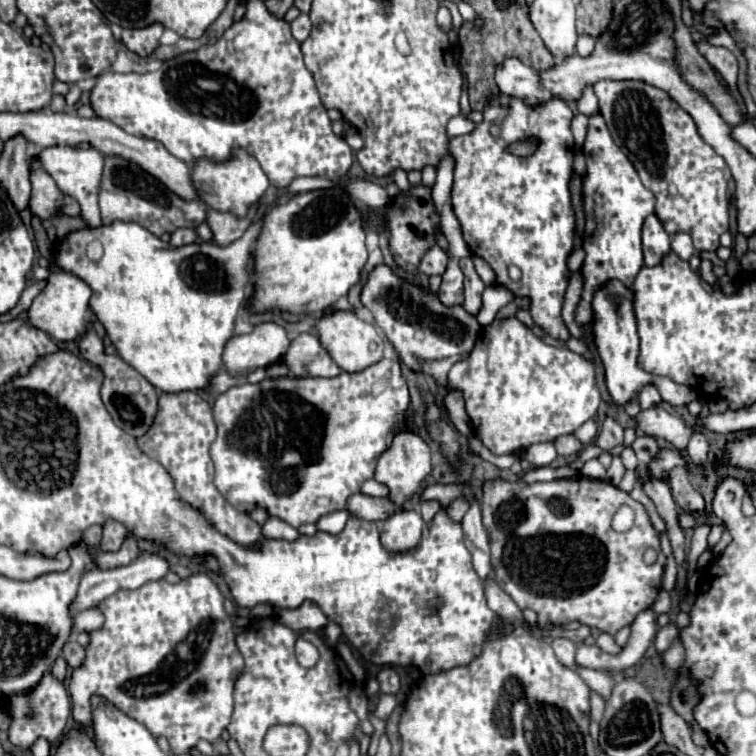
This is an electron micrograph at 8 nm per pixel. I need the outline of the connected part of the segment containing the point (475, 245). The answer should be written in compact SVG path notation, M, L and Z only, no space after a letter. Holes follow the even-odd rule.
M500 93L488 99L482 115L482 123L472 133L450 141L450 153L456 159L452 205L462 225L464 241L474 255L492 267L496 285L510 289L514 297L530 299L530 315L546 335L568 341L570 331L562 319L562 303L576 229L570 199L570 181L574 175L570 123L574 113L560 99L532 109L524 101ZM530 137L540 139L534 155L514 157L506 153L512 141ZM512 265L522 273L516 281L508 275Z

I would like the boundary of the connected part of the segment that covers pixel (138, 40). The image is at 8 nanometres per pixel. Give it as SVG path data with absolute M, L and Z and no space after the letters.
M154 23L146 29L124 29L122 31L122 43L134 51L136 55L140 55L142 59L152 55L152 51L158 47L158 41L160 41L160 35L162 35L164 27Z

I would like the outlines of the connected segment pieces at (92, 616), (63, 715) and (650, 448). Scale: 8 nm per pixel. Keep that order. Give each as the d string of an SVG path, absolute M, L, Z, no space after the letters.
M94 607L94 609L82 611L82 613L78 613L78 615L74 617L74 627L72 627L72 631L74 631L74 633L94 631L94 629L98 629L98 627L102 625L102 621L104 621L102 613Z
M48 669L48 673L44 673L44 677L38 681L38 685L34 689L30 689L28 693L16 693L16 695L8 697L6 707L8 707L10 719L12 719L10 727L8 727L8 739L14 747L24 749L24 751L32 749L34 743L42 737L52 745L62 741L66 721L70 717L70 697L68 697L64 683L52 675L52 669Z
M640 435L640 437L636 437L636 441L632 443L631 447L634 449L634 453L636 453L636 457L638 457L640 463L650 461L650 457L658 451L658 443L656 443L656 439L650 437L650 435Z

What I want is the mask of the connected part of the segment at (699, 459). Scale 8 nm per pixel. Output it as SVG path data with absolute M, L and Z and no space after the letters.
M694 433L688 447L686 447L688 455L690 455L690 461L698 467L702 465L706 459L708 459L708 451L710 451L710 443L708 443L708 437L704 433Z

